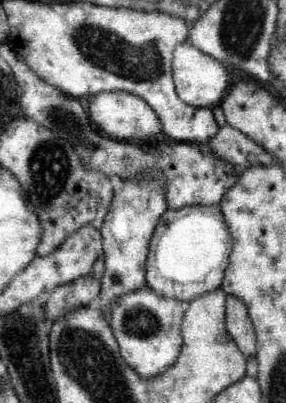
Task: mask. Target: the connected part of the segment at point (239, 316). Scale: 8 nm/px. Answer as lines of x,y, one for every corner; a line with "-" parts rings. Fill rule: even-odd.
231,294
226,296
226,329
246,357
255,356
256,330
247,305

